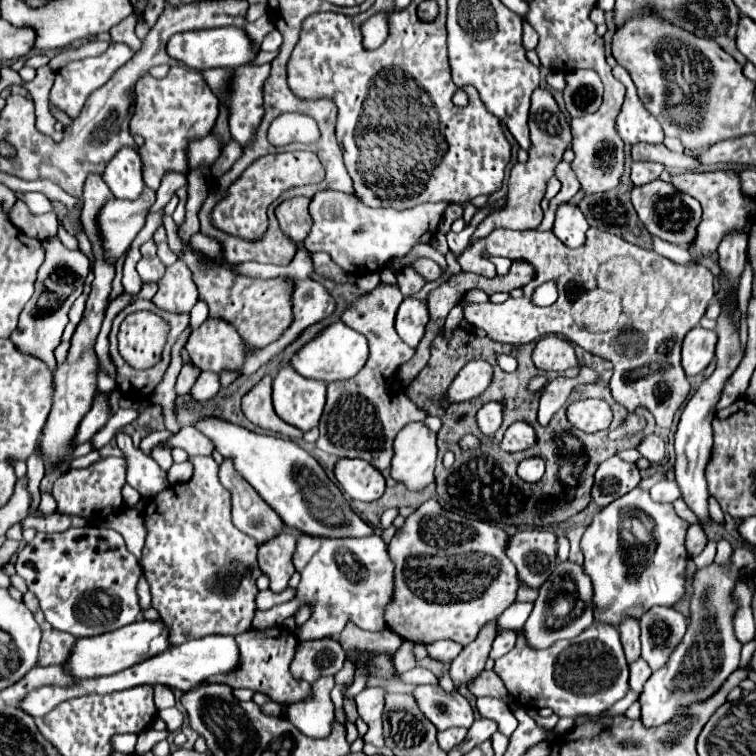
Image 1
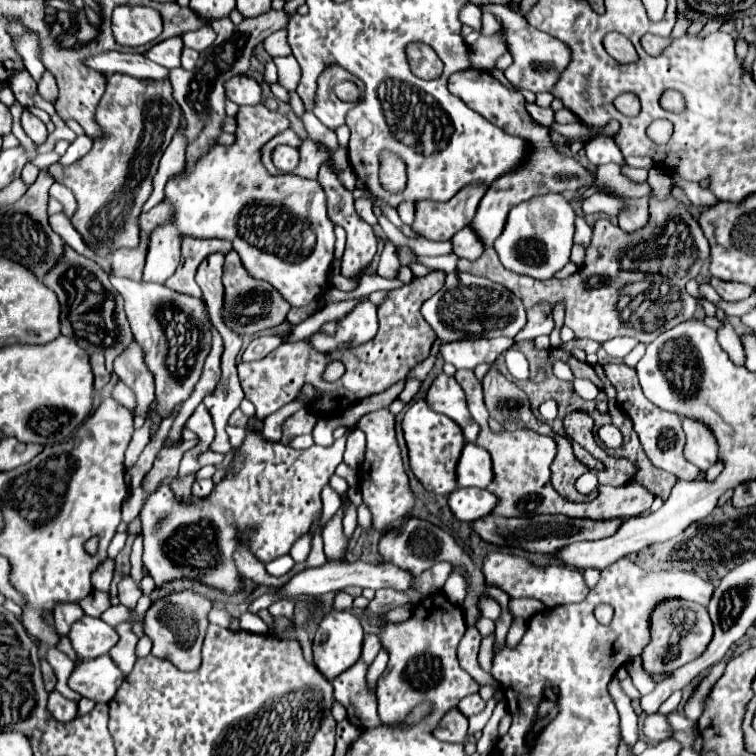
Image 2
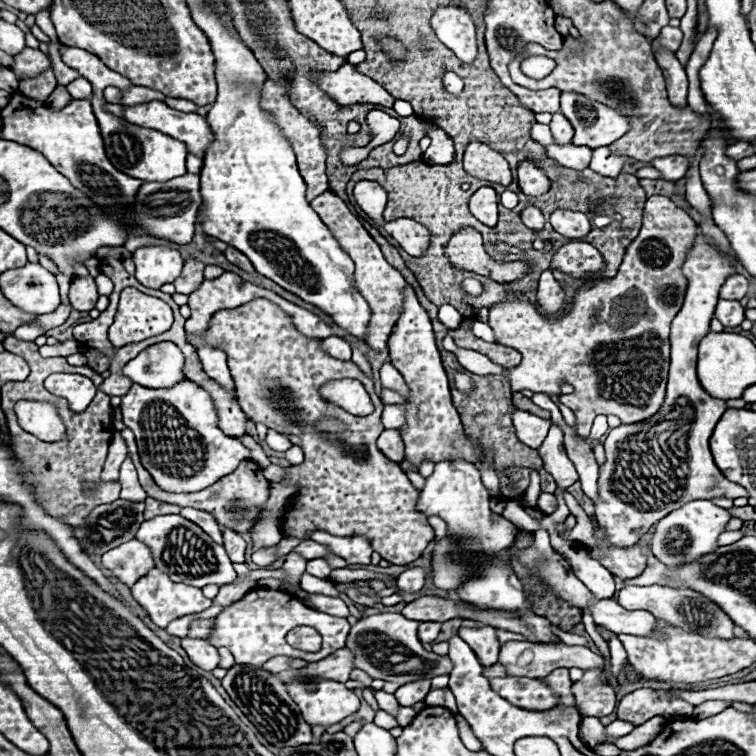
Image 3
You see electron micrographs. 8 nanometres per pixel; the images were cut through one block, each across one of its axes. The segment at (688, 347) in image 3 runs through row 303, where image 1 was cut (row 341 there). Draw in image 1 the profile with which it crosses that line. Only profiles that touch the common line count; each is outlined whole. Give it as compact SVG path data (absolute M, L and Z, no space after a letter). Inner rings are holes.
M696 326L686 334L682 344L682 368L686 376L696 376L704 372L704 368L714 358L716 342L718 342L716 332L704 330L702 326Z

